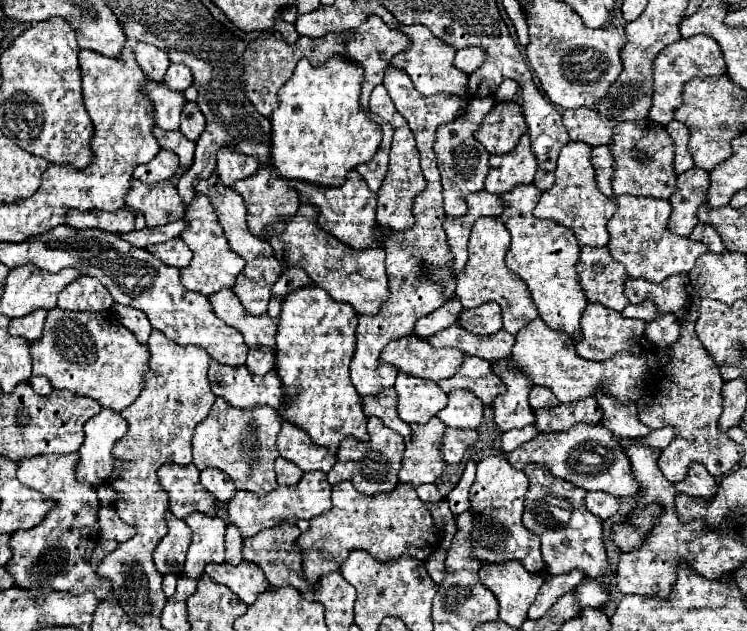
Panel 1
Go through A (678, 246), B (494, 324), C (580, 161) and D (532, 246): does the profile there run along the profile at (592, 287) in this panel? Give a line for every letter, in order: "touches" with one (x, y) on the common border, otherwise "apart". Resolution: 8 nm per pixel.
A: touches (618, 262)
B: apart
C: touches (593, 246)
D: touches (578, 276)

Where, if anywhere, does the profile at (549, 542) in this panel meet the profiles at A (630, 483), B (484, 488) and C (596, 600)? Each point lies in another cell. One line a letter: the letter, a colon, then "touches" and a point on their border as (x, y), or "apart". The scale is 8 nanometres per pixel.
A: touches (554, 475)
B: touches (528, 528)
C: touches (600, 583)

